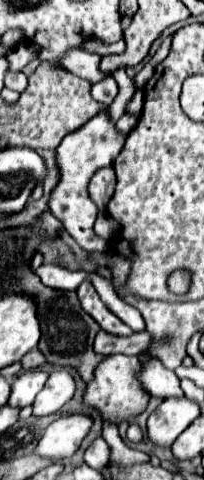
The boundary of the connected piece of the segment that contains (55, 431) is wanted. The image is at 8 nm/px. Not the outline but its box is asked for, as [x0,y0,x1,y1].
[35,415,91,459]

